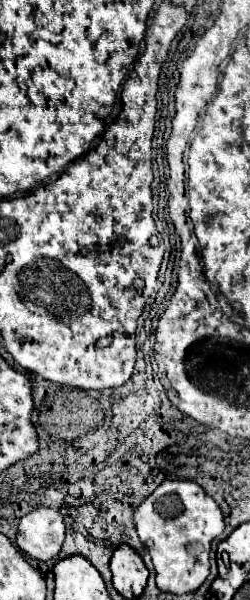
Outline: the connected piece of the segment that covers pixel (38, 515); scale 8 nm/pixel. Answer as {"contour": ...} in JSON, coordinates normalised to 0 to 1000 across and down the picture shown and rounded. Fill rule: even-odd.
{"contour":[[[148,847],[84,863],[68,910],[132,933],[188,937],[236,927],[260,900],[252,860],[204,847]]]}

